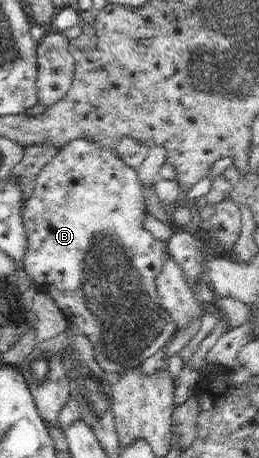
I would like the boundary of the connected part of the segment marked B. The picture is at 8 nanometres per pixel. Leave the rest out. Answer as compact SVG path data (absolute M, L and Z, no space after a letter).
M73 139L68 145L58 153L41 169L35 179L33 192L29 198L25 199L25 209L21 210L21 216L27 236L27 251L25 251L25 263L21 268L33 278L33 283L38 291L49 294L54 298L56 306L62 310L64 316L68 318L71 325L79 328L91 341L94 349L94 356L101 369L107 374L110 372L123 373L141 367L141 364L149 357L153 356L174 334L174 321L166 314L162 308L158 291L156 290L157 275L163 269L163 263L167 261L168 246L161 242L144 227L145 216L147 216L147 206L145 206L144 188L141 186L141 179L137 169L127 165L115 150L103 149L97 145L93 139Z

